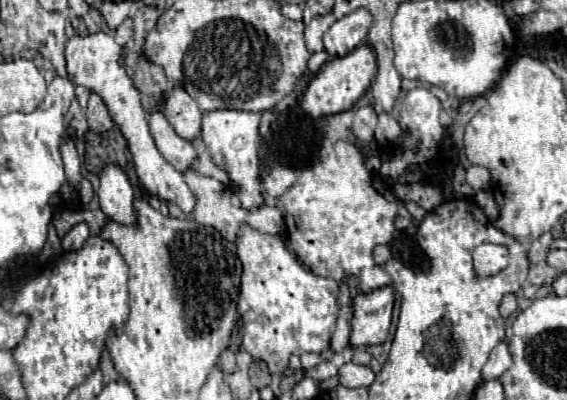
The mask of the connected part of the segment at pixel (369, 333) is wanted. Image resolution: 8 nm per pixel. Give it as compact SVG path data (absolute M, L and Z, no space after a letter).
M390 286L378 288L368 294L356 294L354 298L354 316L356 320L352 322L352 346L372 346L372 344L382 344L388 338L388 328L392 320L392 306L394 306L394 290Z

